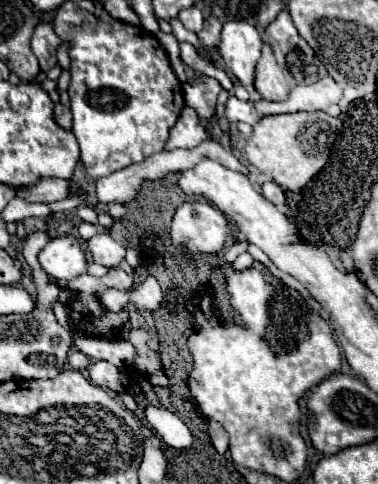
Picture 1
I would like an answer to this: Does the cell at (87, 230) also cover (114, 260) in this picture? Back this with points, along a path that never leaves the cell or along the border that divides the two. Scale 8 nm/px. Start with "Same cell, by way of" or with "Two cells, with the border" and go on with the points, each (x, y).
Two cells, with the border (86, 243), (96, 235), (112, 234)

